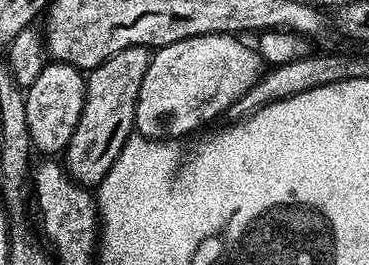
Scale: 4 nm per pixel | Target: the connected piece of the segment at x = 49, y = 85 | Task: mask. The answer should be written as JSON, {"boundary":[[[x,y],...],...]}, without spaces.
{"boundary":[[[57,60],[48,62],[36,76],[33,84],[24,92],[26,124],[30,136],[30,145],[35,151],[43,150],[44,155],[65,151],[72,140],[72,132],[76,132],[76,124],[80,120],[80,112],[86,103],[86,78],[78,67]]]}

